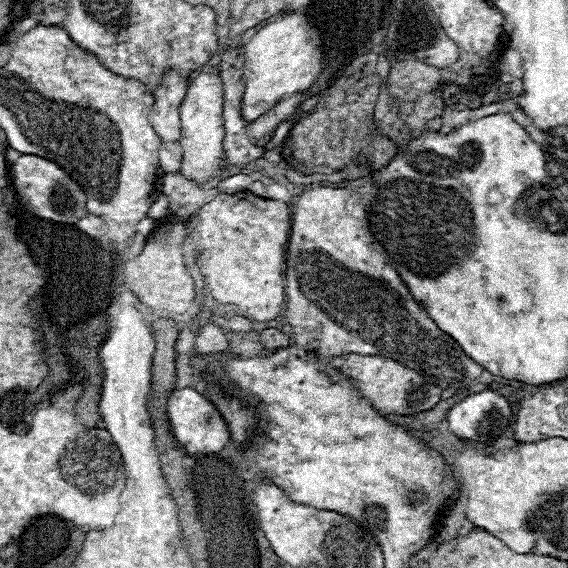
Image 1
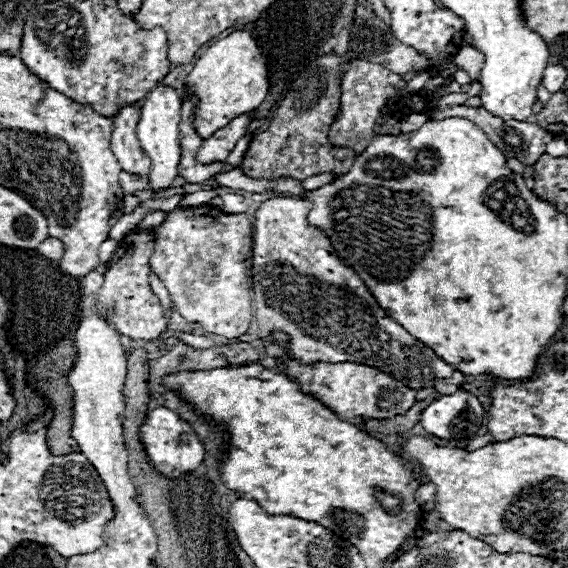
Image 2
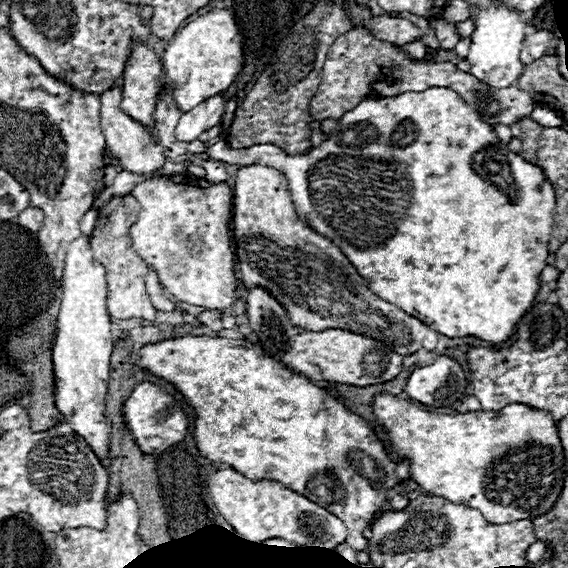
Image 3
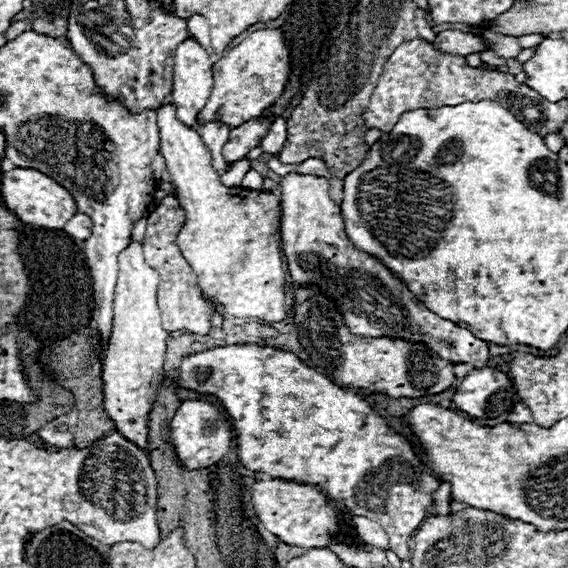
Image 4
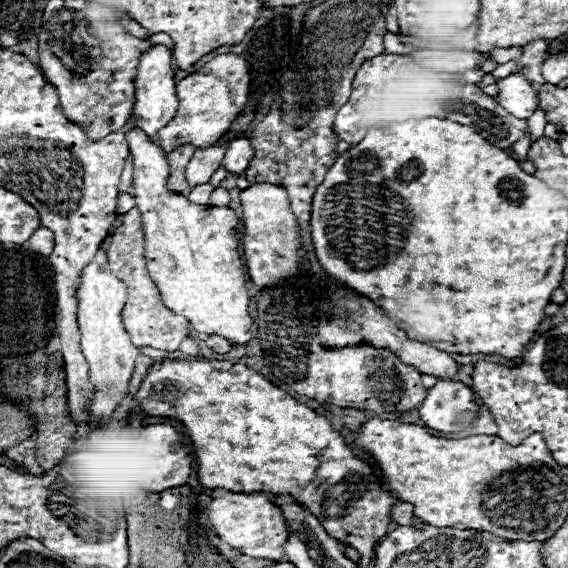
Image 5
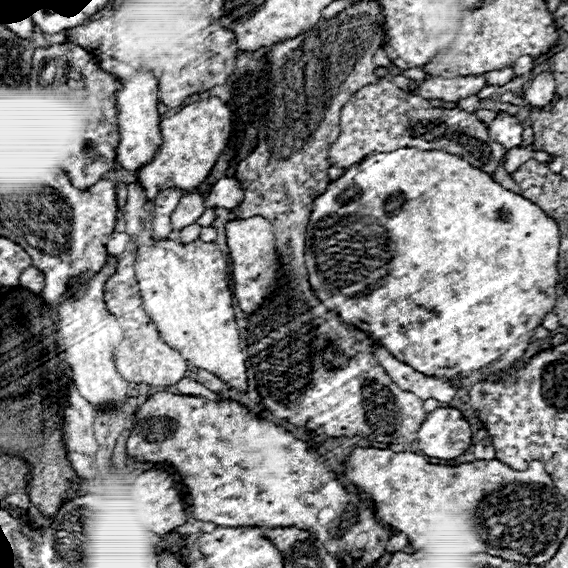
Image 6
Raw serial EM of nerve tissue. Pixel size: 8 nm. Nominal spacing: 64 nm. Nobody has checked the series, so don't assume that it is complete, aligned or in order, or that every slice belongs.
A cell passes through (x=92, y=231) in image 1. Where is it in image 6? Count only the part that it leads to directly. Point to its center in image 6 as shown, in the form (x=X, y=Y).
(x=32, y=279)

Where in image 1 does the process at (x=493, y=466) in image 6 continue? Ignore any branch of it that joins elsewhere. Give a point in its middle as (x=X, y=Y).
(x=554, y=499)

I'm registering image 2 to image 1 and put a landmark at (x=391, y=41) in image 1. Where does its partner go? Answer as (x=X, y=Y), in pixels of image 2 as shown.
(x=344, y=49)

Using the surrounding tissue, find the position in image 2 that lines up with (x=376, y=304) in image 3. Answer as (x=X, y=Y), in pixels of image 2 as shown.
(x=392, y=334)

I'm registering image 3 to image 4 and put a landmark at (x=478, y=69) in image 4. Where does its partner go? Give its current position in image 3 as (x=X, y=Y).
(x=426, y=56)

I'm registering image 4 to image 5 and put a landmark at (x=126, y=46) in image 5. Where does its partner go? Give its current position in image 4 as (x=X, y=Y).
(x=161, y=28)

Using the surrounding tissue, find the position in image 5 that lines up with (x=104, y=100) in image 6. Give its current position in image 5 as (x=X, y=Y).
(x=119, y=59)

